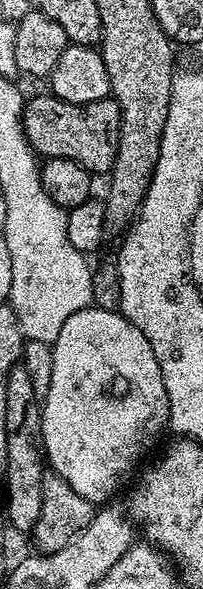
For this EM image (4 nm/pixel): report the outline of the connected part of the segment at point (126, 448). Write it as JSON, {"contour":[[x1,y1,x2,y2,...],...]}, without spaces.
{"contour":[[91,307,76,311,60,327,60,335,52,343,52,379,48,395,41,402,42,407,42,446,46,449,46,460,49,468,66,480,76,495,84,495,84,499,95,503,106,503,110,496,122,485,122,480,138,465,138,460,153,447,162,432,167,432,170,423,170,408,168,407,168,391,164,387,164,375,160,371,160,363,156,363,156,351,152,351,152,343,144,339,144,331,140,331,121,312,113,309]]}

